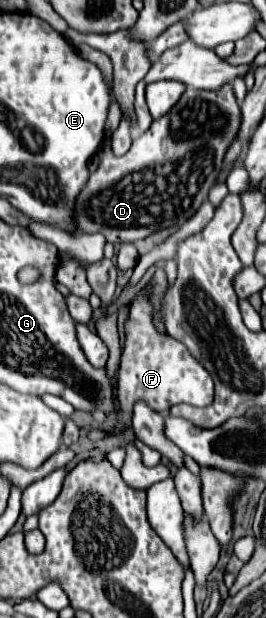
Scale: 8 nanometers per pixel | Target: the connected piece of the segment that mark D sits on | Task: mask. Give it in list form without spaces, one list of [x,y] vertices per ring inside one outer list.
[[[222,85],[216,91],[186,89],[170,113],[136,137],[132,149],[122,157],[112,153],[110,135],[106,135],[98,151],[100,167],[76,197],[76,229],[102,233],[110,243],[128,243],[172,225],[180,227],[206,201],[238,125],[240,107],[232,85]]]

